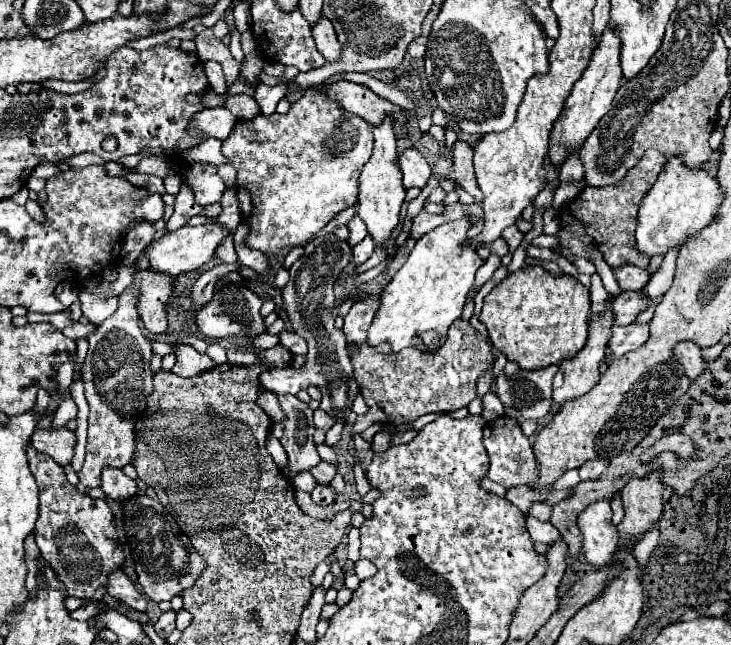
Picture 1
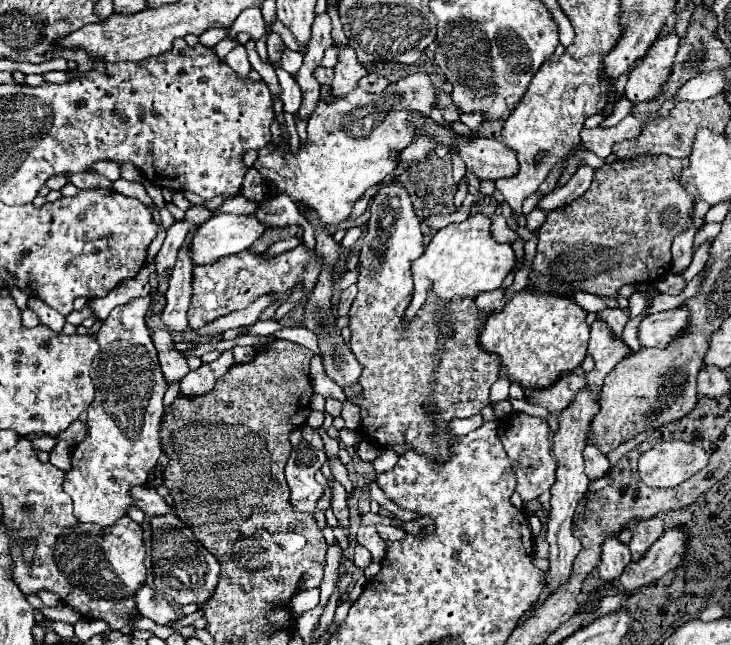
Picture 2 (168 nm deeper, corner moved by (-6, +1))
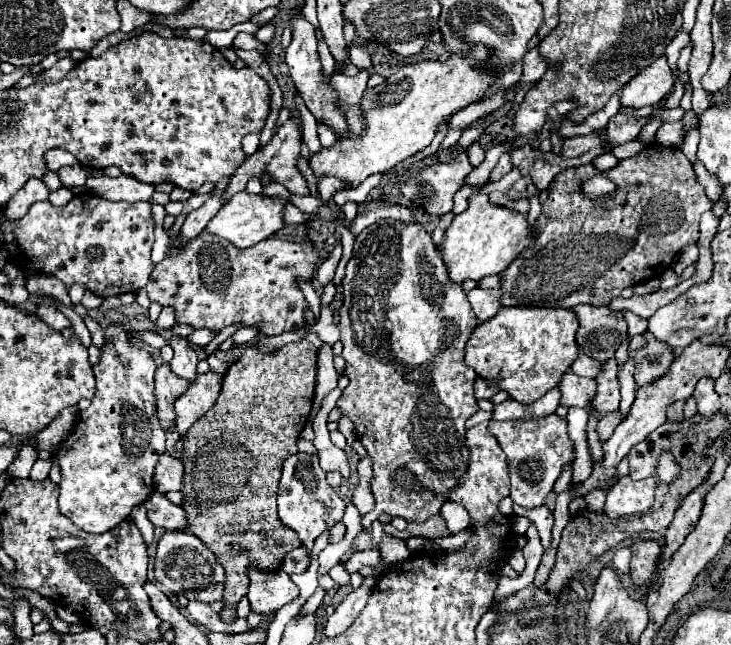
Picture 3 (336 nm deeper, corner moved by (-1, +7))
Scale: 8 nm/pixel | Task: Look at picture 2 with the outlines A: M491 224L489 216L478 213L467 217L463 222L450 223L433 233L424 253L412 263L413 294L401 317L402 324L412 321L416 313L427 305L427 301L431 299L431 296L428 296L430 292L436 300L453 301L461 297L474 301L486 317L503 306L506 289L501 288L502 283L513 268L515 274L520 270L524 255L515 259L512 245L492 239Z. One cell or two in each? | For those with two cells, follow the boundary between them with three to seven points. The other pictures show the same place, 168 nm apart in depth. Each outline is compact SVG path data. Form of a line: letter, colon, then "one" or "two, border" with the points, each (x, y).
A: two, border (500, 287), (482, 291), (474, 300)

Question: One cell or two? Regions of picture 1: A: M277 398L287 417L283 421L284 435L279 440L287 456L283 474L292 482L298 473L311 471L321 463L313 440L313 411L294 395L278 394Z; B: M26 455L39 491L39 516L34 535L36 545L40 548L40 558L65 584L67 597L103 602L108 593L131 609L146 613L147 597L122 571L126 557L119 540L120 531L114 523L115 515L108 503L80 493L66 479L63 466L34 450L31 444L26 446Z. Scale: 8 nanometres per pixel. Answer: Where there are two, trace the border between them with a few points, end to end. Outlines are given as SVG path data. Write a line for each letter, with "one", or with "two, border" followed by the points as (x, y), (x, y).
A: one
B: two, border (121, 570), (114, 570), (108, 576), (106, 580), (107, 592)

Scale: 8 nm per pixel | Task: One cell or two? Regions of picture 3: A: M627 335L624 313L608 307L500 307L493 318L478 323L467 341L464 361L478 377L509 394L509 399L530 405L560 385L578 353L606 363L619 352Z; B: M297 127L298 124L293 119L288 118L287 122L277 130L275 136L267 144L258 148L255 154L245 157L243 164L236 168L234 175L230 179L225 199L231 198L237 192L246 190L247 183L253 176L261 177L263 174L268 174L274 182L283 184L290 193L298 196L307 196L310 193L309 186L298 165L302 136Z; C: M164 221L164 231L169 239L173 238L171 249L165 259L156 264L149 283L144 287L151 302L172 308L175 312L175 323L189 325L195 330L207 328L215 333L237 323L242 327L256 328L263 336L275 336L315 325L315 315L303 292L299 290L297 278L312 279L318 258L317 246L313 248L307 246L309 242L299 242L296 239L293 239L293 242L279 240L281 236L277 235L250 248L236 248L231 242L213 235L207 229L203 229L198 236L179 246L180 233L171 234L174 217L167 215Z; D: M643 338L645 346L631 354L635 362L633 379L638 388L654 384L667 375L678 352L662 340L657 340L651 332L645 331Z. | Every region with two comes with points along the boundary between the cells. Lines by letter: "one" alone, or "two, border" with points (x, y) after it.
A: two, border (572, 309), (577, 321), (575, 343), (579, 352)
B: one
C: one
D: one

